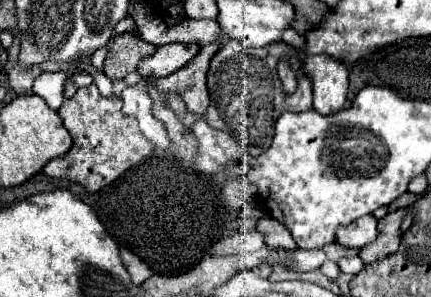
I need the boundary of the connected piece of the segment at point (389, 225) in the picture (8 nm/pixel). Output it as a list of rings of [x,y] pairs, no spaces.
[[[397,208],[395,212],[389,212],[385,218],[379,220],[377,240],[373,240],[369,246],[365,246],[359,254],[365,264],[379,260],[383,256],[389,256],[399,248],[399,238],[401,238],[399,226],[401,226],[405,214],[407,214],[407,208]]]

